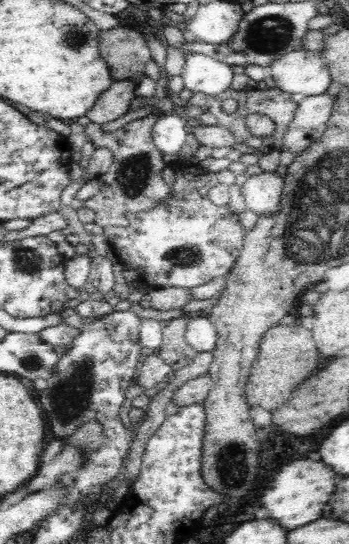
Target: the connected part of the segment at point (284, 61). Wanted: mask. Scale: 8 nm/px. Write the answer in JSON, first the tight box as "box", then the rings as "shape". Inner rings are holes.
{"box":[267,48,333,97],"shape":[[[305,48],[274,57],[267,69],[278,88],[287,94],[302,93],[304,97],[327,93],[333,80],[330,68],[322,61],[319,52]]]}

